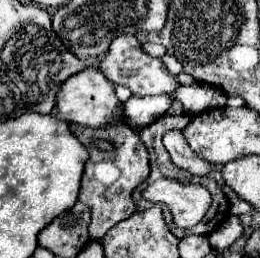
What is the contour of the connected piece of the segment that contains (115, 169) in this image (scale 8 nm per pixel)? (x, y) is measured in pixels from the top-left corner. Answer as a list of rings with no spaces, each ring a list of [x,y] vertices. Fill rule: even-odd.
[[[112,125],[110,129],[88,129],[88,127],[74,127],[76,137],[86,145],[90,151],[90,161],[86,163],[84,175],[82,175],[82,187],[80,187],[80,201],[90,207],[92,221],[90,221],[90,239],[100,241],[110,227],[114,227],[118,221],[128,219],[134,211],[136,205],[132,201],[132,191],[146,181],[150,175],[150,159],[148,151],[142,145],[140,137],[126,125]],[[94,141],[108,141],[114,147],[114,153],[100,151]]]

